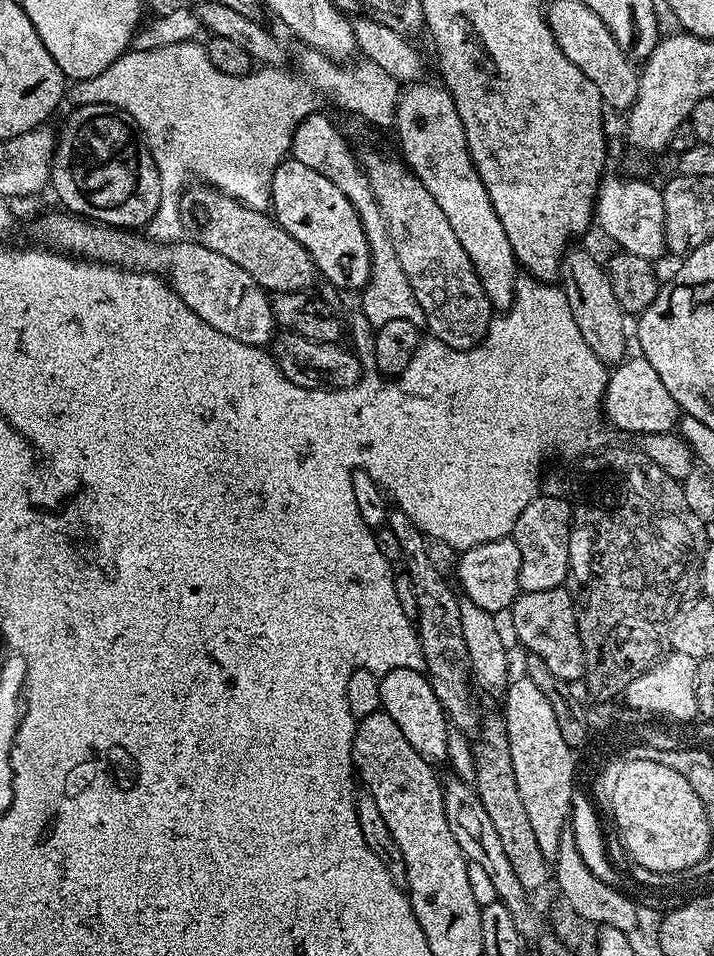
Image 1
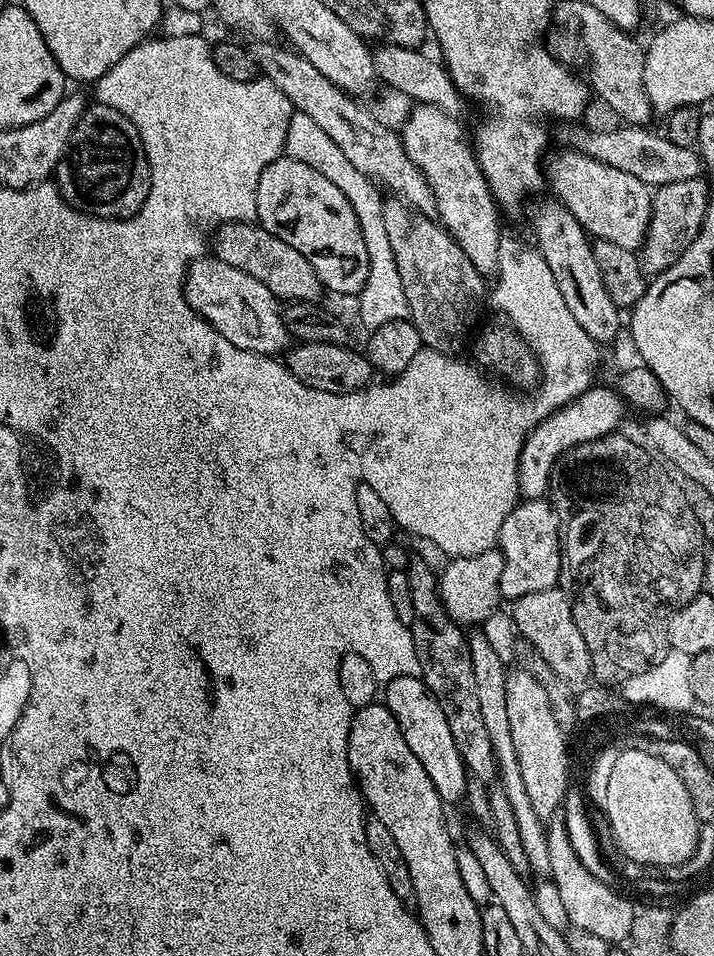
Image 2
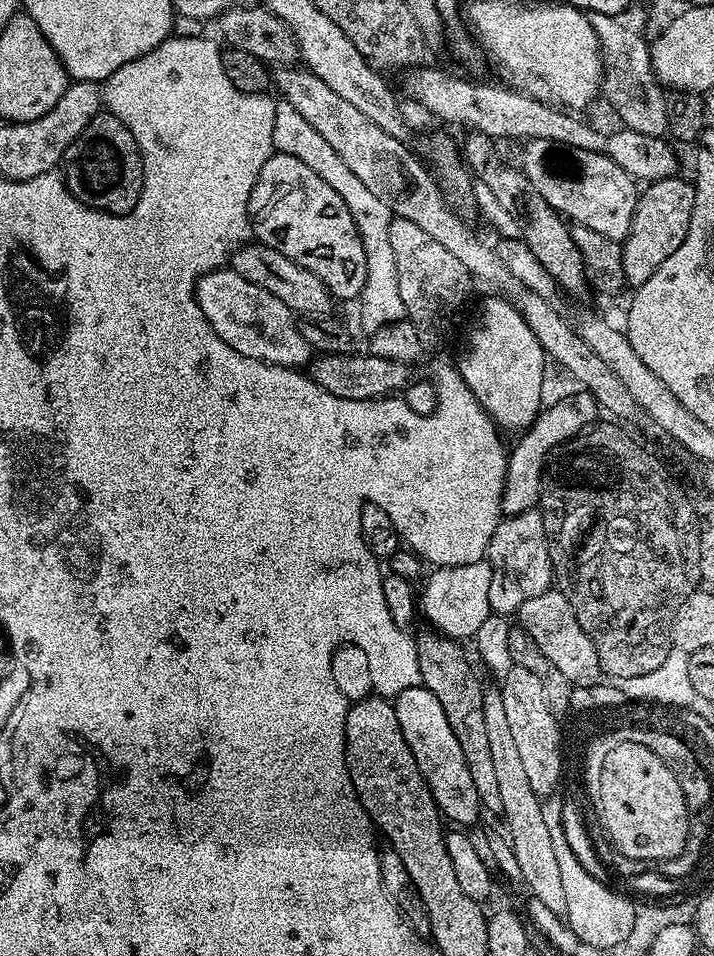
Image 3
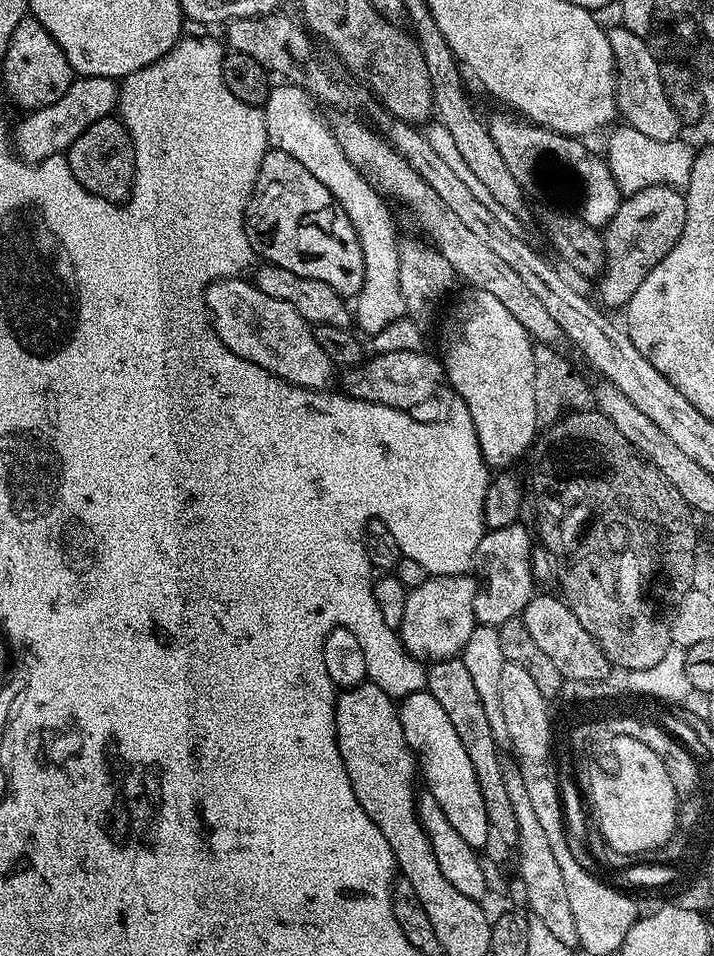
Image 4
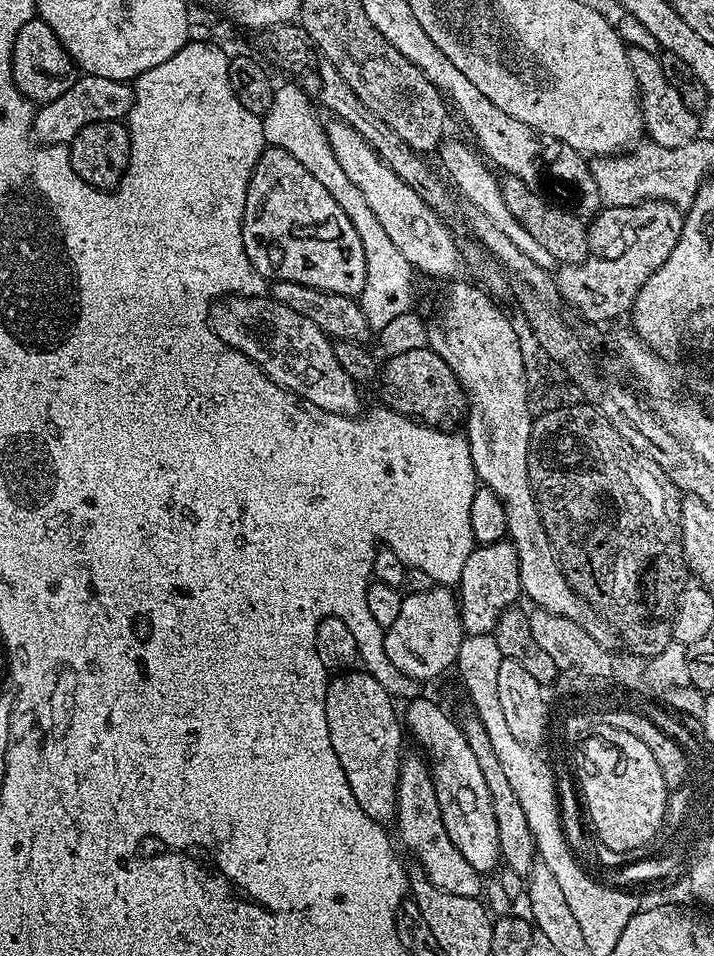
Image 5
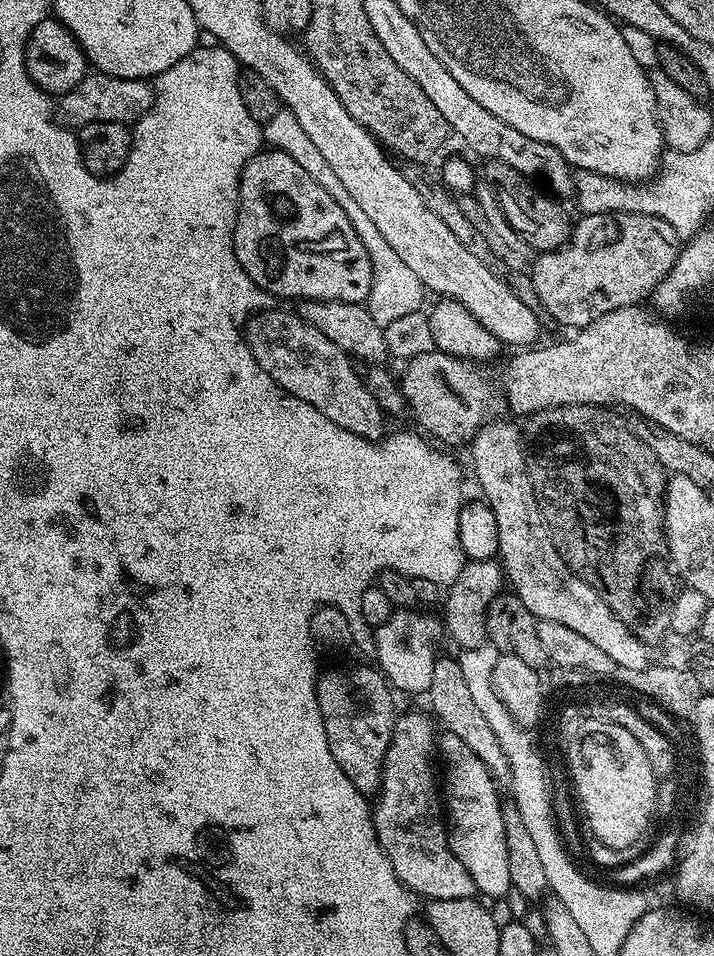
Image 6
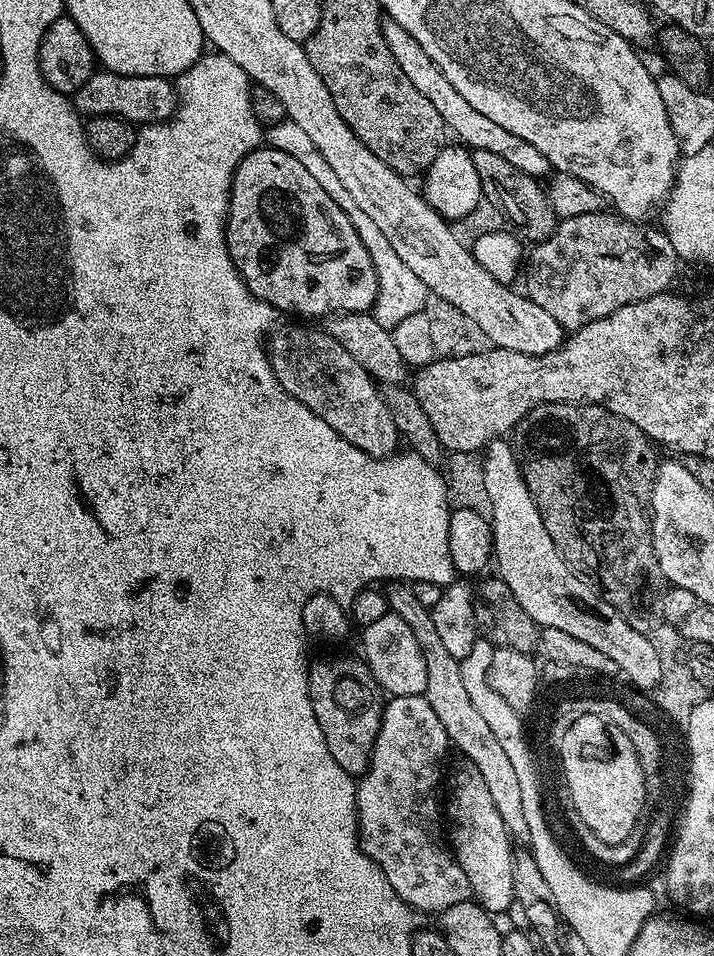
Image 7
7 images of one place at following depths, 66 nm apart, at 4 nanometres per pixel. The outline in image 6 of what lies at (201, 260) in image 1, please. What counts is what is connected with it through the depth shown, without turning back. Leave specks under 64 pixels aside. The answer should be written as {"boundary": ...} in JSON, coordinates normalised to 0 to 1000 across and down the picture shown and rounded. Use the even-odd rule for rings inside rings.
{"boundary":[[[371,324],[354,329],[345,340],[345,359],[361,383],[367,383],[367,387],[373,387],[399,410],[412,416],[423,416],[423,421],[457,433],[462,441],[473,441],[479,450],[490,450],[490,454],[501,454],[514,460],[534,459],[541,452],[541,433],[529,425],[524,412],[513,408],[493,373],[468,362],[457,349],[434,341],[413,325],[387,325]]]}

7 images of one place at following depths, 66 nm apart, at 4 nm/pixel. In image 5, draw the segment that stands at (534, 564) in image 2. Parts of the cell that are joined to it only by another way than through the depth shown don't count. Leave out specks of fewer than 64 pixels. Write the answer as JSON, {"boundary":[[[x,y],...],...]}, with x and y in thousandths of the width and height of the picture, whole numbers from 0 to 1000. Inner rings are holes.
{"boundary":[[[710,564],[662,572],[658,584],[653,584],[653,592],[647,592],[641,612],[644,645],[651,662],[657,665],[690,664],[700,643],[718,635],[730,623],[723,572]]]}

